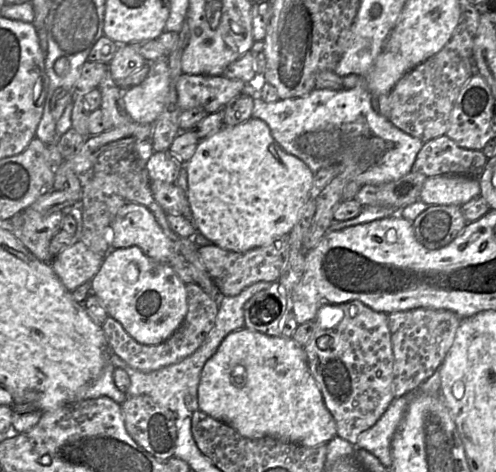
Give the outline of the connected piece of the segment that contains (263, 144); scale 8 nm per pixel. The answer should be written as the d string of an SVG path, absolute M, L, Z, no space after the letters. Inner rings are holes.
M249 118L237 126L222 126L212 135L199 141L196 150L189 161L186 162L188 189L186 197L194 219L195 228L213 245L233 252L246 252L254 248L271 244L281 236L288 235L298 222L300 212L304 205L313 197L314 172L299 158L284 151L275 141L268 124L259 118Z

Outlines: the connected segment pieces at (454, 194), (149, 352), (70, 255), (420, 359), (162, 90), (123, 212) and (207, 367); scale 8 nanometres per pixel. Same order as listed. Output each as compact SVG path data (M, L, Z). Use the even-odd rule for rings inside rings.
M441 175L428 178L422 187L419 201L427 205L462 206L480 197L478 178Z
M194 282L186 284L186 293L188 310L183 322L168 339L157 345L138 343L125 331L117 320L108 316L101 327L106 335L110 351L120 357L129 367L144 373L149 373L178 363L190 356L202 345L213 329L219 305L216 299L210 297Z
M80 240L60 251L51 266L68 291L90 282L99 271L104 257L89 250Z
M416 308L388 314L394 355L394 398L413 395L442 364L455 339L462 318L452 311Z
M147 61L149 71L139 85L123 90L122 101L131 119L140 124L153 124L162 113L168 94L167 61Z
M126 202L111 222L109 246L139 247L149 258L168 263L174 243L164 234L152 212L144 205Z
M242 328L228 334L205 363L198 386L199 410L225 422L249 439L274 437L302 446L326 445L337 436L335 419L324 403L321 390L308 365L304 347L294 339Z

